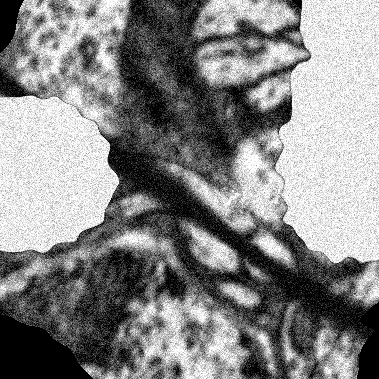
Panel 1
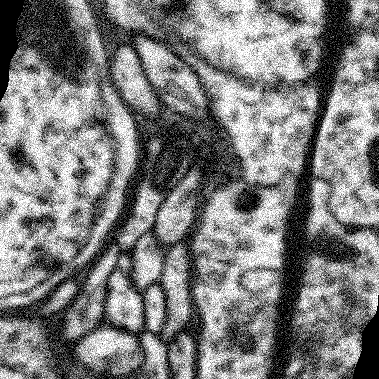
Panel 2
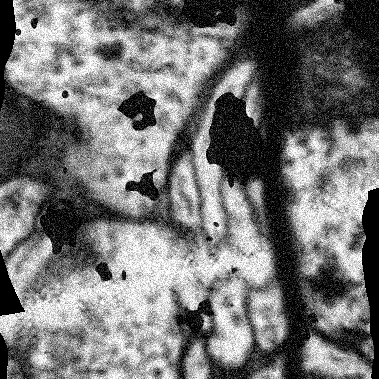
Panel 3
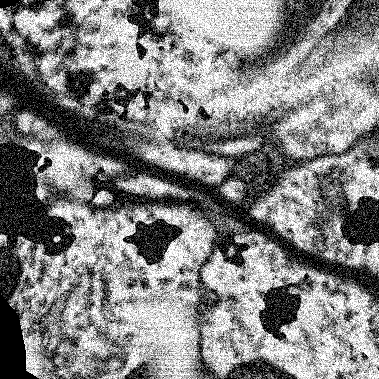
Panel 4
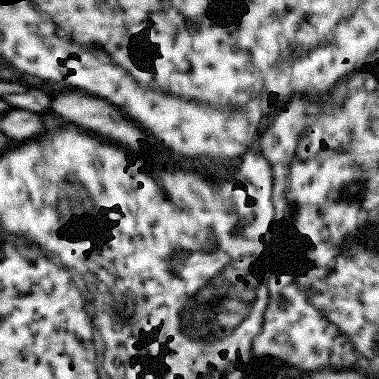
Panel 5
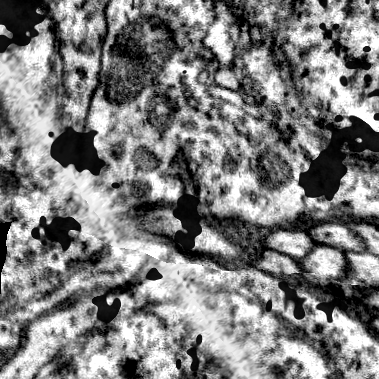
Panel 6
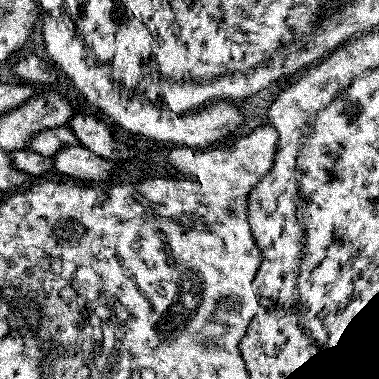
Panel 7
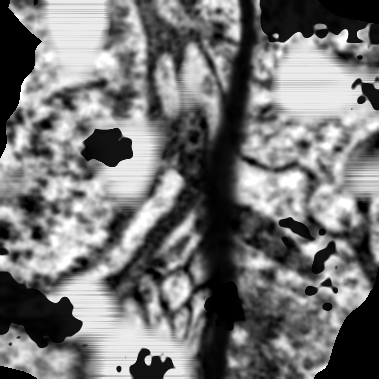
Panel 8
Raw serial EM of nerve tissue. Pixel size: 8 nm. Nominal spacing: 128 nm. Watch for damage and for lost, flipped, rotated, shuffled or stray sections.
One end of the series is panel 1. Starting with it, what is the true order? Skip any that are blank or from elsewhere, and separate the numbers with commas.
1, 3, 4, 2, 8, 7, 6, 5

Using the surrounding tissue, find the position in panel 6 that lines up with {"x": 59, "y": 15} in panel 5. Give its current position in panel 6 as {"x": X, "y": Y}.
{"x": 323, "y": 378}

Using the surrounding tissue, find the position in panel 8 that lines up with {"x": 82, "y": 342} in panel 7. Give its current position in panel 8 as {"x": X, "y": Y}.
{"x": 250, "y": 317}

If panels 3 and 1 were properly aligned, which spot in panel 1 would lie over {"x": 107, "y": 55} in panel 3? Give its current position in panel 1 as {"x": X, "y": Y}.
{"x": 81, "y": 55}

